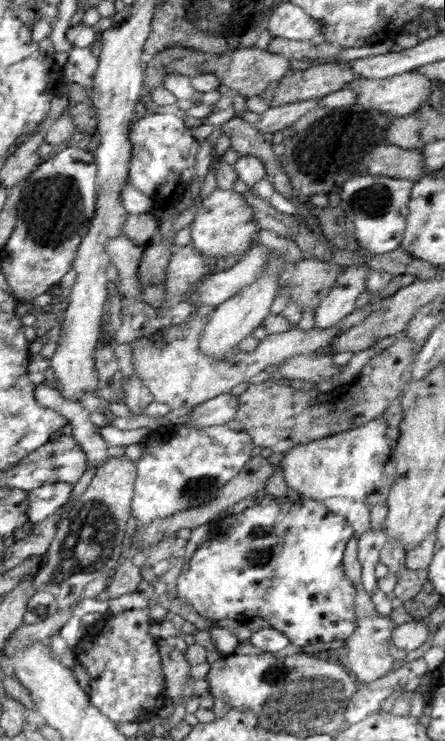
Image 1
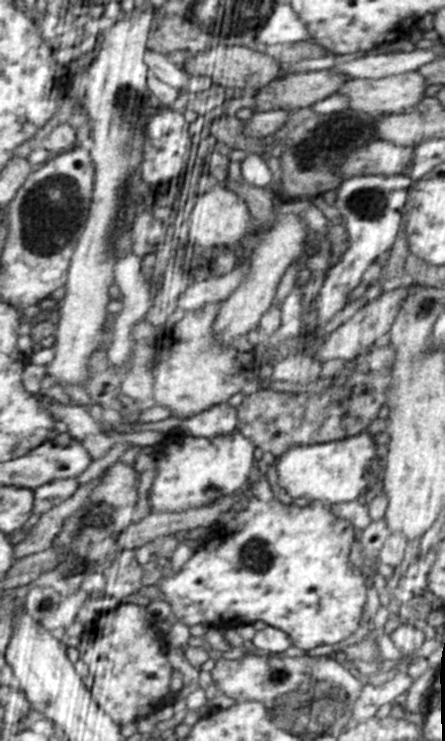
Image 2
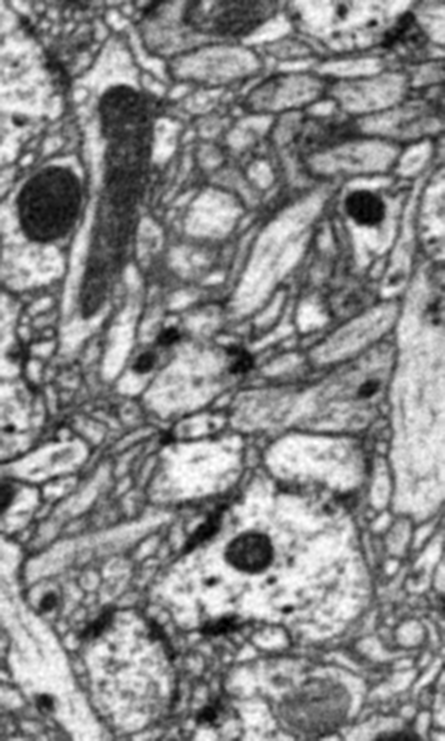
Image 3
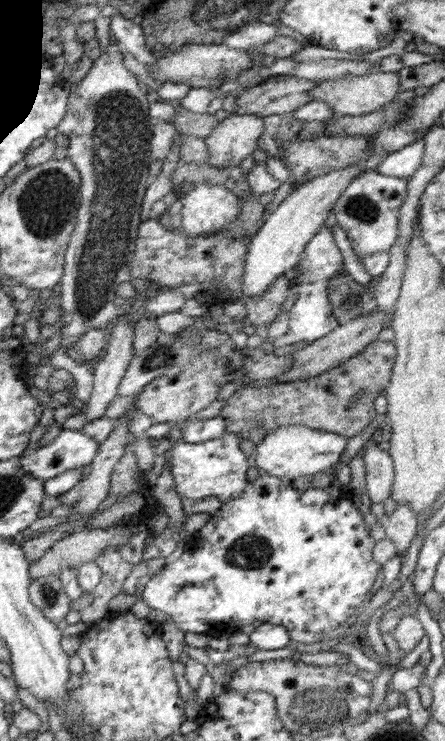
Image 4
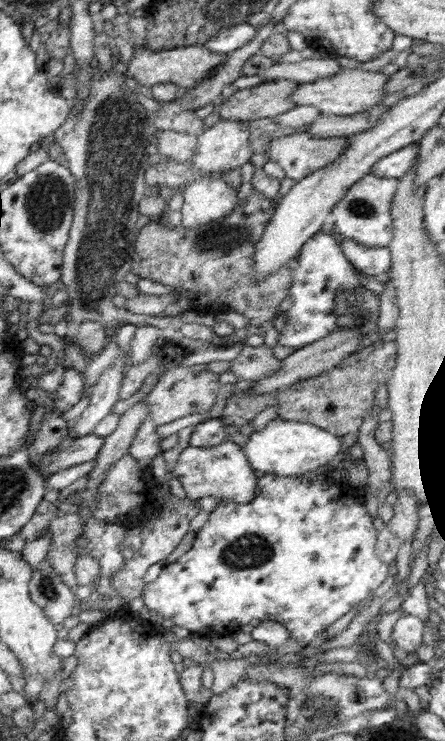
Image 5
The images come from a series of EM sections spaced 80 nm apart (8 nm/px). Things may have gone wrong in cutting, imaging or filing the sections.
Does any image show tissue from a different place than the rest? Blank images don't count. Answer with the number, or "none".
none

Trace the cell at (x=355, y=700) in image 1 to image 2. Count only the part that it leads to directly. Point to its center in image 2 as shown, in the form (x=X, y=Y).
(x=373, y=697)

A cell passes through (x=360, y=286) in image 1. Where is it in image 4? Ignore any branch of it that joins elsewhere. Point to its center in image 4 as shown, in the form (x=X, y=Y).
(x=369, y=212)

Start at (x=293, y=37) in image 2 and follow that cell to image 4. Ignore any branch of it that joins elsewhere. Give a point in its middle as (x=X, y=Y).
(x=254, y=36)

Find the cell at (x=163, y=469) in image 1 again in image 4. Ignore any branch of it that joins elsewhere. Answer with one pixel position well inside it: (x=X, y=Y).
(x=218, y=468)

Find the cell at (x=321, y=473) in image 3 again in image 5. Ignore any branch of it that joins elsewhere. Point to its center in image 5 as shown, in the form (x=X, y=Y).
(x=285, y=449)

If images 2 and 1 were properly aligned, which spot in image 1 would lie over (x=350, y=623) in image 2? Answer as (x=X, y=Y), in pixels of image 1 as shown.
(x=350, y=620)

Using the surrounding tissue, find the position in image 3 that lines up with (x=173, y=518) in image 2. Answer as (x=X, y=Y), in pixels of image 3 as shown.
(x=164, y=518)

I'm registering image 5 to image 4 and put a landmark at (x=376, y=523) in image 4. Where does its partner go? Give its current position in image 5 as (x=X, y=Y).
(x=376, y=523)

